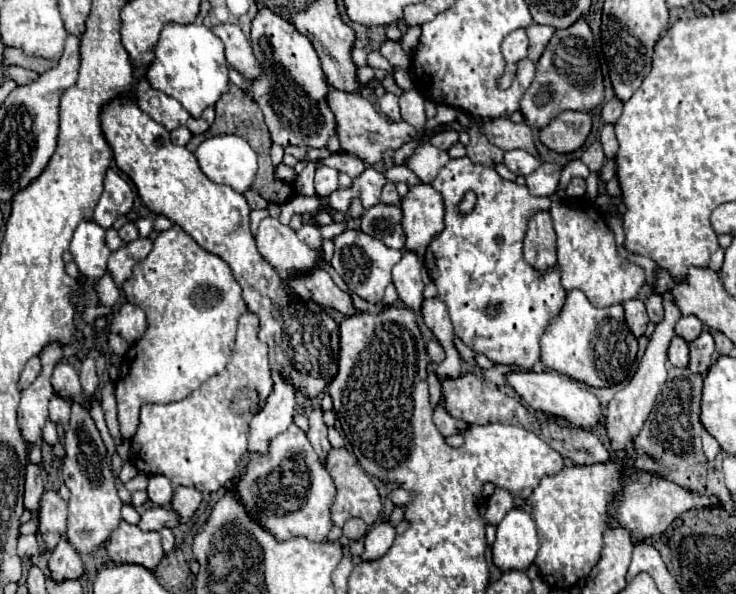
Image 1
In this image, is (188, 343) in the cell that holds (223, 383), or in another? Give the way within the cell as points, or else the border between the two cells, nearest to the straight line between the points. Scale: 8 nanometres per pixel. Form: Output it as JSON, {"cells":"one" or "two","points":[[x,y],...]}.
{"cells":"two","points":[[169,404],[185,399],[209,377],[219,374],[222,370],[226,369],[236,341],[236,330],[240,319]]}

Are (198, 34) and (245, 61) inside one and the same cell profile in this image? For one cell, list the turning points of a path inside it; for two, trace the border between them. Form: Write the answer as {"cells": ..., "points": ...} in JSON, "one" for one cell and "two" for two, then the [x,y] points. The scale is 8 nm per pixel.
{"cells":"two","points":[[210,26],[211,31],[215,35],[217,35],[217,37],[219,37],[219,39],[221,39],[221,41],[223,42],[224,54],[230,66]]}

